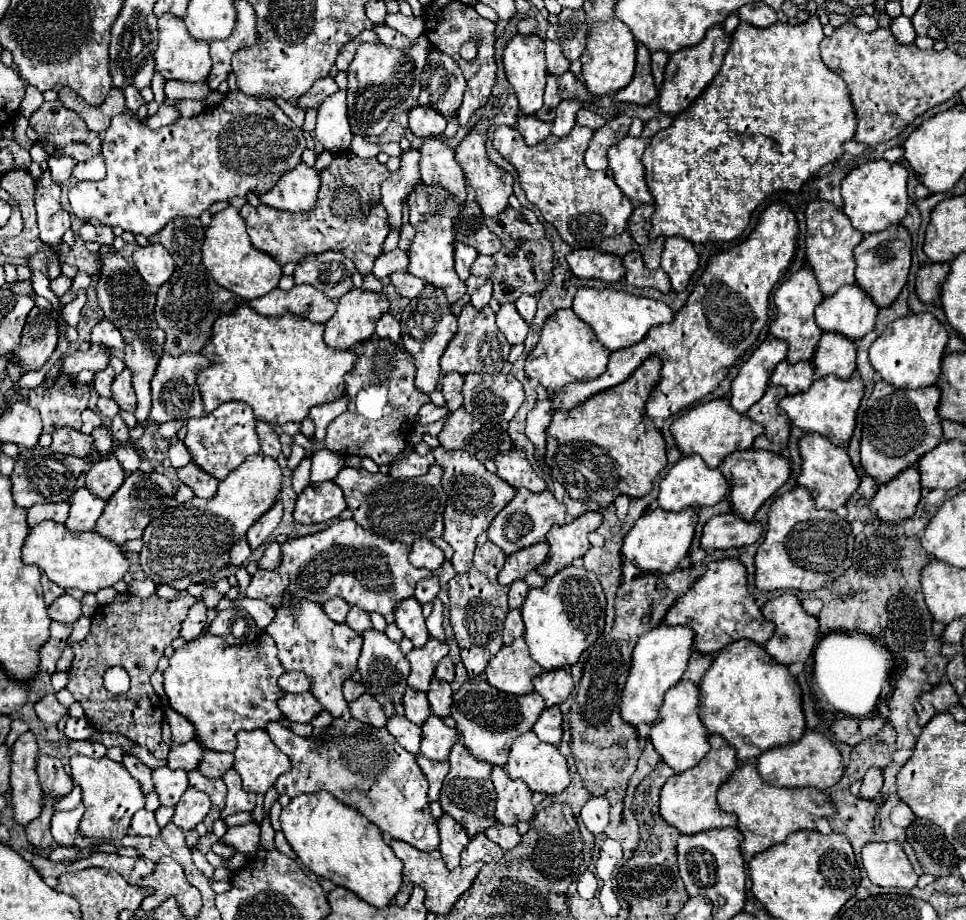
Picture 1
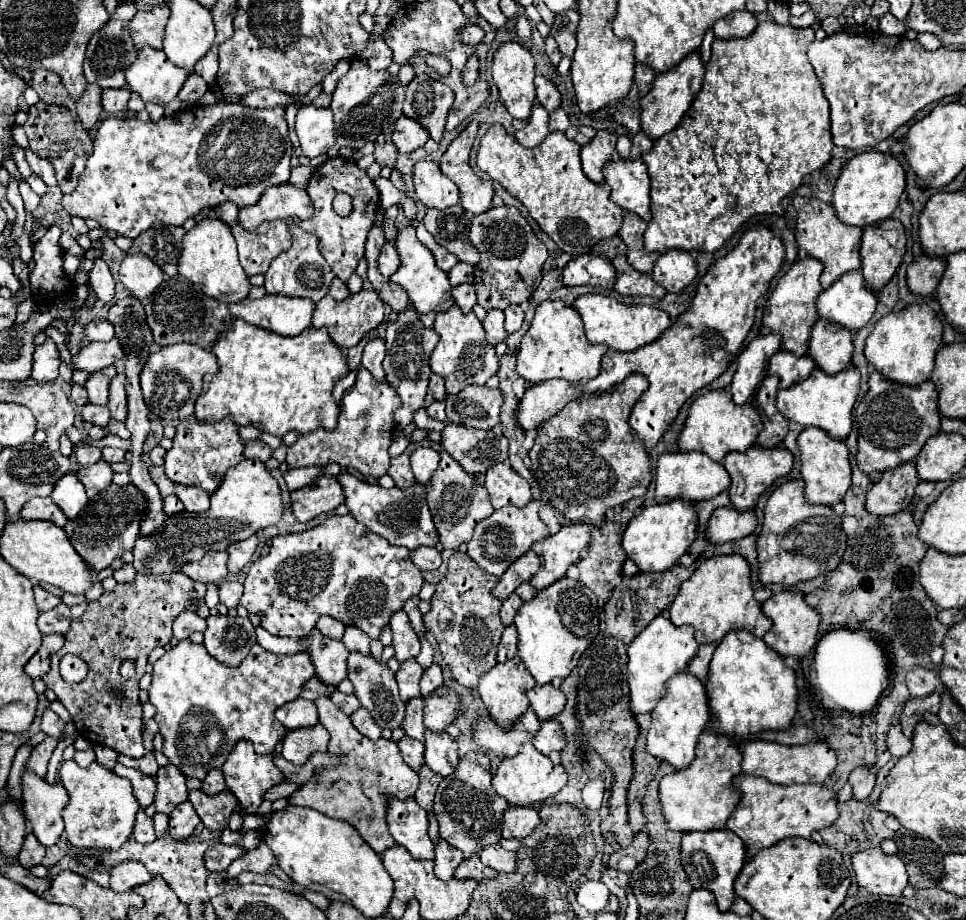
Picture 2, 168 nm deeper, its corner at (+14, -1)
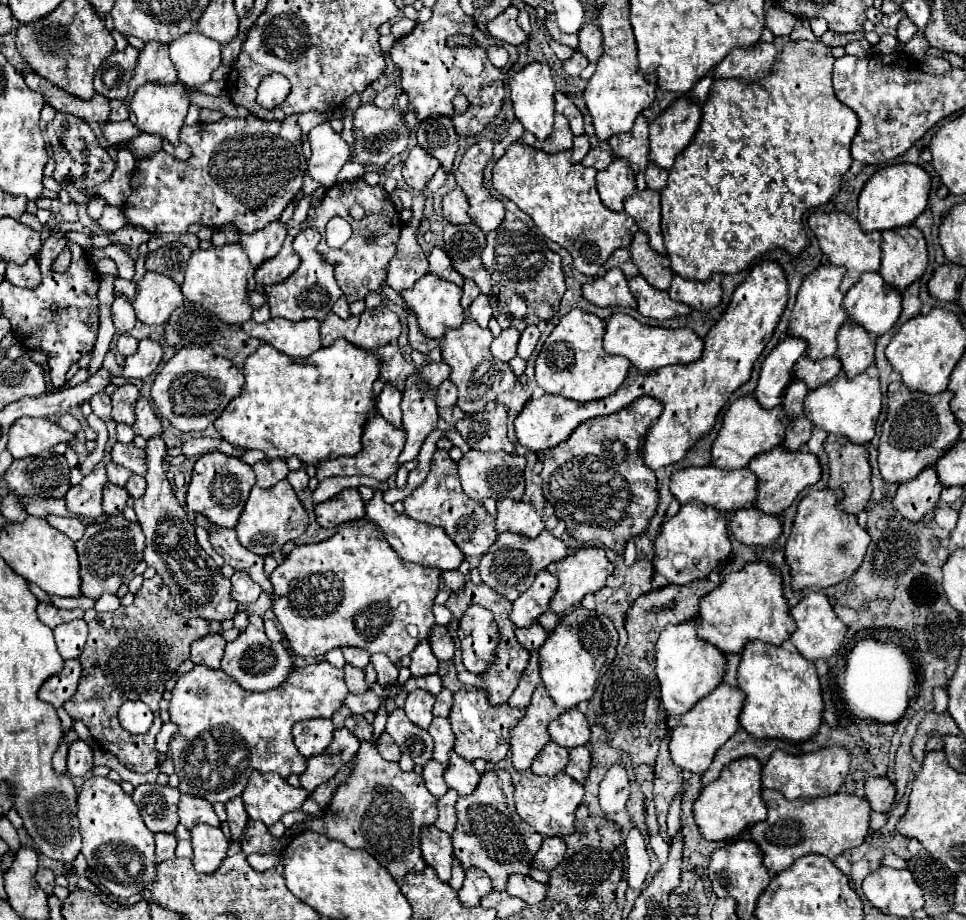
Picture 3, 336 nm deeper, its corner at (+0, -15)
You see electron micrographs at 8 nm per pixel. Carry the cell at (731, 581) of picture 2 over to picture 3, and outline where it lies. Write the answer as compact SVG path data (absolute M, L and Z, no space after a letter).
M748 562L742 570L728 574L700 604L698 638L714 644L726 654L740 652L752 640L780 646L792 632L794 620L788 614L788 604L782 594L782 574L768 562Z

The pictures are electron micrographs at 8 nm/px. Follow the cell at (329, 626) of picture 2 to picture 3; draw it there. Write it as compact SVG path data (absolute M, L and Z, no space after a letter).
M342 648L342 652L344 652L346 662L356 668L364 668L370 662L370 654L364 652L362 648Z

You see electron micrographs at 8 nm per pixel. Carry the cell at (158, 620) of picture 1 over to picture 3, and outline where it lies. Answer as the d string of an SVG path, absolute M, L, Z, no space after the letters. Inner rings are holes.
M156 574L152 580L144 580L144 584L142 584L140 592L136 594L132 606L128 606L128 608L120 606L116 612L100 612L88 624L90 626L90 636L88 636L88 642L86 642L84 652L80 656L80 662L82 662L82 668L84 668L80 688L64 704L68 714L74 720L82 720L86 724L86 728L90 730L90 734L96 738L96 742L104 750L112 752L128 770L140 772L140 774L150 772L158 766L158 752L154 748L154 742L156 742L156 734L162 728L160 706L158 704L160 704L162 694L166 690L166 682L172 678L176 668L190 656L190 644L208 634L208 620L184 620L184 618L176 616L176 612L172 612L172 608L174 608L172 596L168 594L168 588L164 586L160 576ZM126 700L142 700L152 710L154 724L152 724L150 732L130 734L120 726L118 710Z

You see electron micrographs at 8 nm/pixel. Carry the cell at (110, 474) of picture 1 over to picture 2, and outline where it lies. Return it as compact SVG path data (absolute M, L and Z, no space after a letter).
M100 460L100 462L90 464L90 466L80 466L78 472L76 472L76 476L86 486L88 498L92 498L100 490L104 490L106 486L110 486L110 482L112 482L112 468L110 468L108 462Z

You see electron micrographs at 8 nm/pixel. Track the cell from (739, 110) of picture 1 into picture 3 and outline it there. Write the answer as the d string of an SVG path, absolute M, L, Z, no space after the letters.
M808 40L790 42L780 52L776 72L772 76L768 76L768 80L760 80L760 84L750 84L750 86L740 82L740 80L716 80L710 86L708 98L702 104L702 120L700 120L698 132L692 138L692 142L684 148L684 152L680 152L676 156L676 162L670 170L668 188L664 188L664 192L660 192L662 194L662 234L664 234L668 258L672 262L672 270L678 276L688 278L688 280L706 282L706 280L710 280L712 274L738 274L738 272L742 272L744 268L750 266L750 262L754 258L762 256L764 252L782 248L790 256L798 256L810 244L810 238L808 238L808 234L804 232L804 226L802 226L802 216L810 208L822 206L822 204L830 202L830 198L834 194L838 194L838 190L842 186L842 176L848 172L848 168L852 164L850 144L852 144L852 138L856 136L858 126L860 126L856 112L852 108L848 108L846 104L842 104L834 94L832 60L834 60L832 48L822 44L820 40L818 42L808 42Z

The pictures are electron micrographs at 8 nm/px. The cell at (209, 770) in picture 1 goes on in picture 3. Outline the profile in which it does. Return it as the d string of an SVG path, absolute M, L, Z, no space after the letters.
M242 798L230 800L226 804L226 812L228 812L228 824L230 824L230 834L232 834L232 842L242 844L244 840L244 830L248 824L248 812L244 810Z

